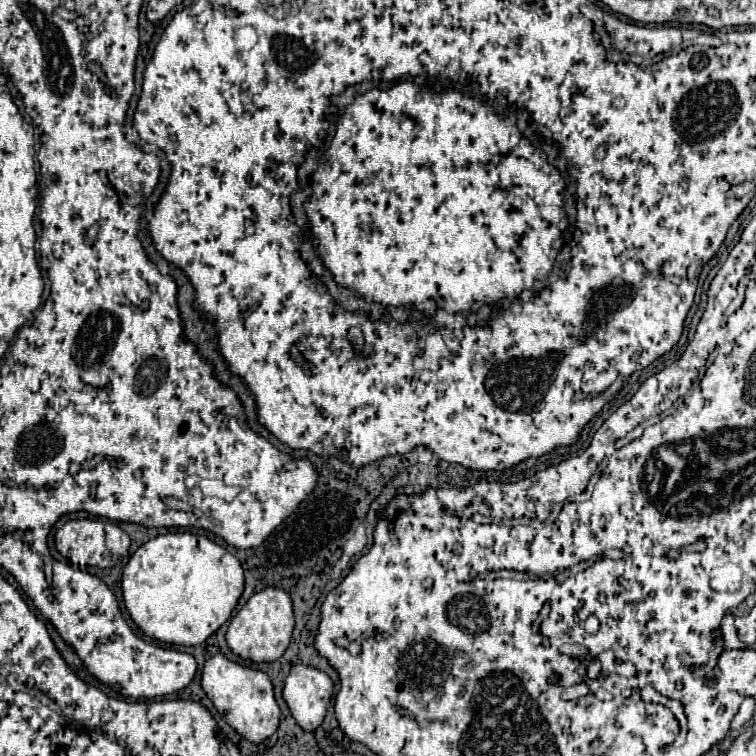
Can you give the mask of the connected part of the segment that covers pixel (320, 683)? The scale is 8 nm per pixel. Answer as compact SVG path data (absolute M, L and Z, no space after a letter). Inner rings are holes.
M296 664L290 670L282 698L302 730L314 732L322 724L332 688L332 680L312 666Z

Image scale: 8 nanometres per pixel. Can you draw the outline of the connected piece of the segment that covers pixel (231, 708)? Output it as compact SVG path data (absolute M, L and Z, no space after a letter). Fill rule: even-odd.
M222 654L212 656L202 670L202 688L206 696L212 700L216 710L222 714L222 718L248 742L260 744L266 738L270 738L280 720L280 708L274 698L274 686L268 678L268 674L240 666L232 660L228 660Z

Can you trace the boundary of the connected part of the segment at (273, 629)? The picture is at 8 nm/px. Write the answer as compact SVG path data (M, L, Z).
M264 588L262 592L256 592L232 618L226 630L226 644L242 660L276 662L288 648L292 630L294 630L294 614L290 596L280 588Z

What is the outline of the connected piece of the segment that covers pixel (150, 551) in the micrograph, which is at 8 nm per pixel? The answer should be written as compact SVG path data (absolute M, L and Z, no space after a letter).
M192 532L162 534L142 544L122 570L124 604L134 624L152 640L196 646L230 616L244 590L244 570L236 556Z

